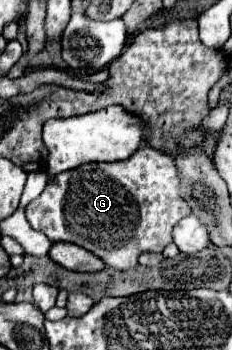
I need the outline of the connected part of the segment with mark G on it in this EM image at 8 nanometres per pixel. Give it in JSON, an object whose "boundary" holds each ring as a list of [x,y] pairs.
{"boundary":[[[141,146],[135,154],[121,162],[99,162],[85,164],[81,168],[57,174],[47,188],[27,206],[27,220],[33,230],[43,232],[51,242],[73,242],[81,248],[99,256],[109,268],[129,270],[137,266],[143,252],[163,252],[167,244],[173,242],[175,224],[191,216],[191,206],[179,194],[179,172],[173,156],[153,150],[151,146]]]}

